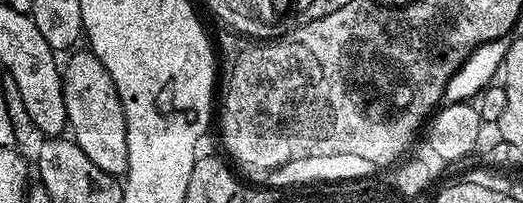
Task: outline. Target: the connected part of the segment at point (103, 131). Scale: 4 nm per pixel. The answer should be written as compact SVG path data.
M77 49L69 57L69 64L64 64L63 67L61 84L63 85L63 101L67 109L67 127L70 132L73 130L71 138L79 145L79 149L83 149L83 153L87 153L87 157L91 157L91 161L95 161L95 165L99 165L99 169L103 169L103 173L124 176L127 169L127 125L123 117L123 105L119 101L119 93L107 69L103 69L103 65L93 56L92 51Z

